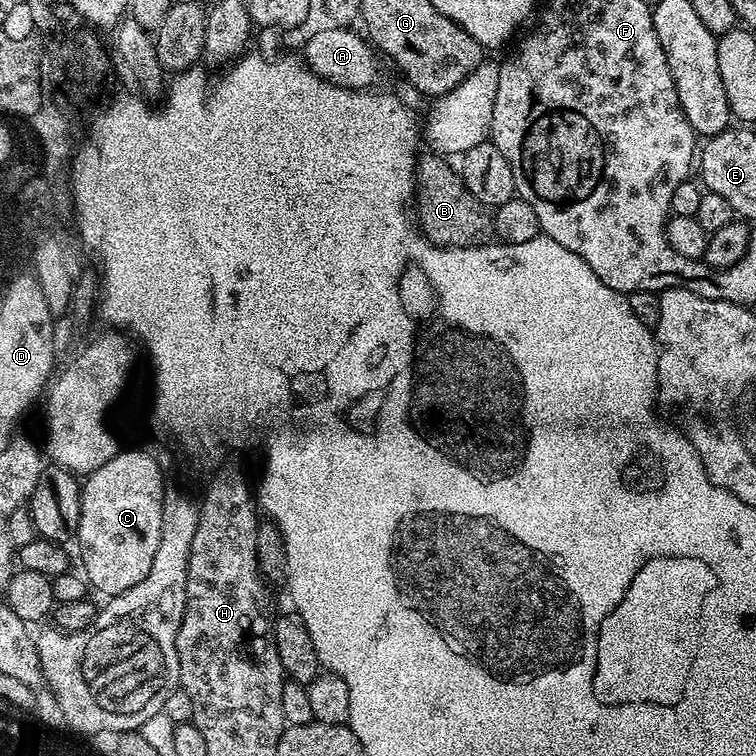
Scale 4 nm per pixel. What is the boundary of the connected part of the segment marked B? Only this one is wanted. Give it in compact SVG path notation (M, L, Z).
M427 154L428 156L421 155L418 160L418 167L416 169L416 190L414 193L414 204L418 209L418 227L423 232L424 237L429 240L432 244L437 244L440 248L483 248L493 239L494 229L492 227L492 216L490 215L489 209L485 205L478 202L478 198L474 198L474 194L470 194L470 190L466 190L464 185L464 179L460 177L459 171L455 167L452 168L447 159L441 158L436 154Z

